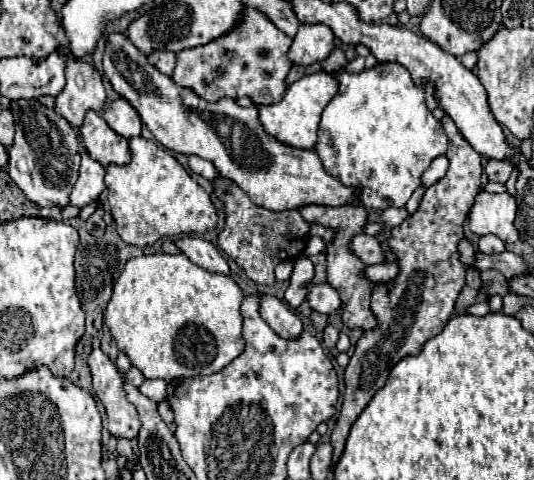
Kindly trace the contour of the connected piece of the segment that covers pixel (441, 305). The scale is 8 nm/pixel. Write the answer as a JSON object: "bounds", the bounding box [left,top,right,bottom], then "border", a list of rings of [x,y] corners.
{"bounds":[332,116,483,464],"border":[[[450,116],[442,118],[442,126],[450,140],[446,152],[450,168],[442,180],[426,190],[418,210],[390,230],[388,246],[396,254],[400,274],[390,282],[376,284],[372,290],[370,308],[378,320],[378,326],[374,330],[366,330],[360,336],[354,356],[346,366],[344,404],[336,420],[336,428],[332,430],[334,464],[344,452],[344,442],[348,438],[350,426],[372,400],[376,390],[384,386],[392,364],[400,362],[408,354],[418,354],[428,338],[442,332],[442,328],[450,320],[456,298],[464,288],[468,266],[460,262],[458,242],[464,238],[462,224],[474,204],[474,196],[480,190],[483,167],[481,155],[466,142]]]}

